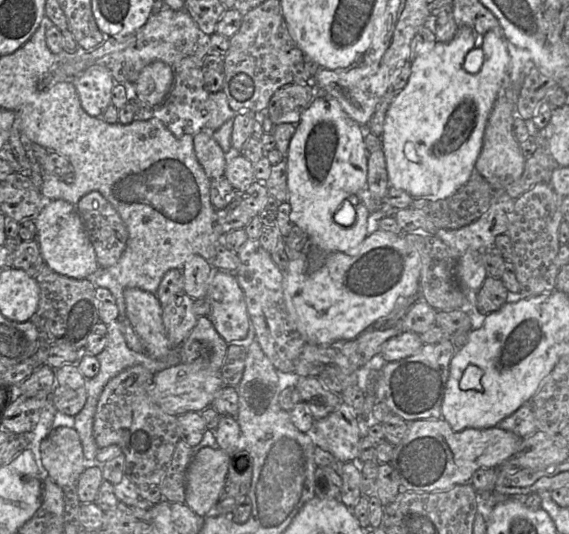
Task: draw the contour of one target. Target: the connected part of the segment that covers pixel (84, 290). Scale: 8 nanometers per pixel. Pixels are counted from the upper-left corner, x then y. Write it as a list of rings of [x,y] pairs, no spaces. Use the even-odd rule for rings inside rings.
[[[46,264],[35,276],[40,290],[38,309],[31,321],[46,345],[64,344],[84,350],[93,327],[100,322],[96,286],[88,279],[76,279],[56,273]]]

